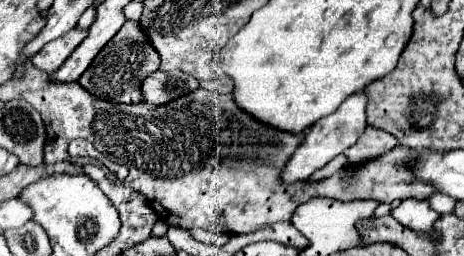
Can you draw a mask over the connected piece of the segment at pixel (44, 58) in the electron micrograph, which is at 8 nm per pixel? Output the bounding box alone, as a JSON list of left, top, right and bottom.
[33,29,87,73]

